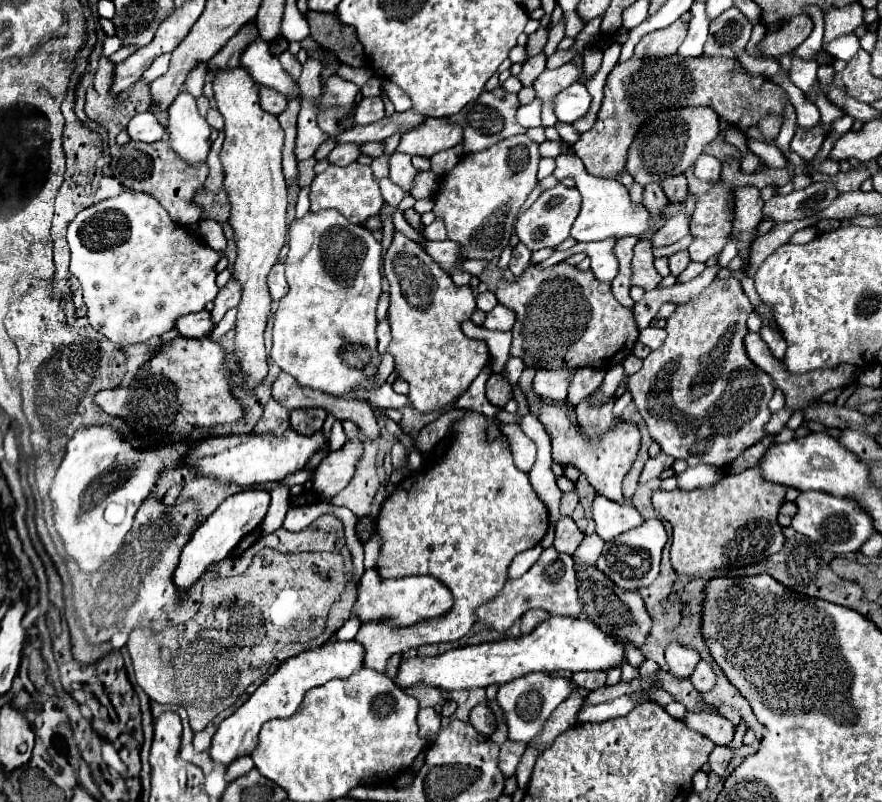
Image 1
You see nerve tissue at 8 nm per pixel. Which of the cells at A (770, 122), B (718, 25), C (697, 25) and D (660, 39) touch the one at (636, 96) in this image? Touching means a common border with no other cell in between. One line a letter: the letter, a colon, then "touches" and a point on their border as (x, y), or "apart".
A: touches (767, 114)
B: touches (720, 56)
C: touches (688, 58)
D: touches (653, 57)

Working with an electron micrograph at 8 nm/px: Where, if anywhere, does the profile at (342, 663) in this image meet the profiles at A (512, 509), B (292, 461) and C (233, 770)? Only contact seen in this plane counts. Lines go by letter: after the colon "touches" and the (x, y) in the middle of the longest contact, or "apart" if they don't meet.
A: touches (363, 650)
B: apart
C: touches (238, 757)

